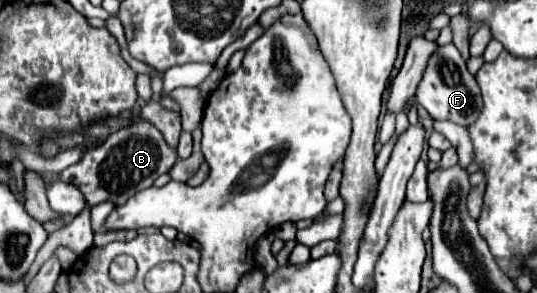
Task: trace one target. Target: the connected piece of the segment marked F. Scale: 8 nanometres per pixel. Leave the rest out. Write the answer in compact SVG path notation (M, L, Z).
M453 43L439 47L431 55L427 71L417 87L417 103L421 103L435 121L453 121L463 127L473 125L473 121L477 121L477 117L481 115L483 111L481 89L475 77L467 71L463 57L459 55Z

